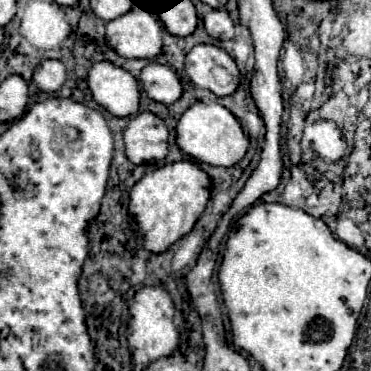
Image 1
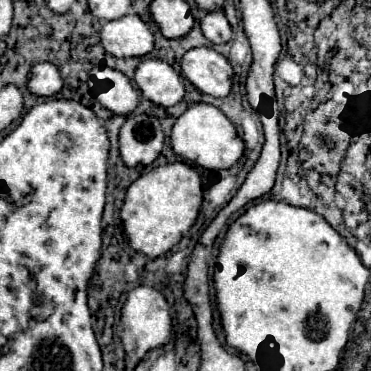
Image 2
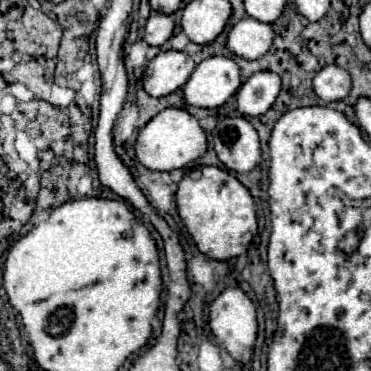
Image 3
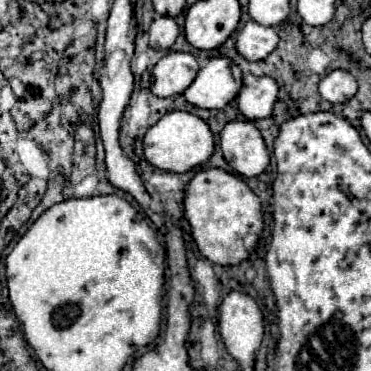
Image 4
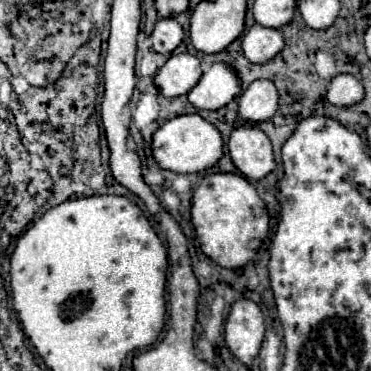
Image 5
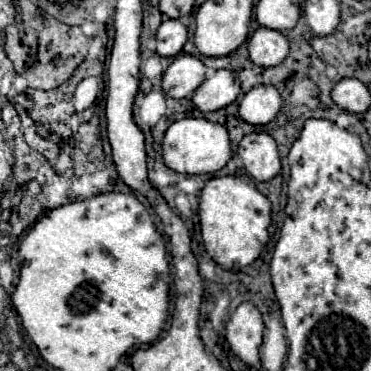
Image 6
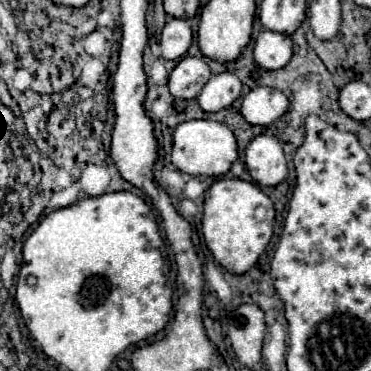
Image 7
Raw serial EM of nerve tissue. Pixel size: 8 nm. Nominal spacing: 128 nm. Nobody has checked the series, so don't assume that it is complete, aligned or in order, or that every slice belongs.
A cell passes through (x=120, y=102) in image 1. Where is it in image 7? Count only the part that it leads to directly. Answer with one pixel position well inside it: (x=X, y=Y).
(x=264, y=106)

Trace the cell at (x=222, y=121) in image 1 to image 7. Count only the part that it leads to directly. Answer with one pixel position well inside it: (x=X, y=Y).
(x=200, y=148)

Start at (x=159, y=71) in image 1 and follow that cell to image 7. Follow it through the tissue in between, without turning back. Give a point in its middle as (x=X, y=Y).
(x=220, y=93)

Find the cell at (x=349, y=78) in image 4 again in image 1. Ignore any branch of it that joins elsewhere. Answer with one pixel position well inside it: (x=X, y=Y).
(x=49, y=75)

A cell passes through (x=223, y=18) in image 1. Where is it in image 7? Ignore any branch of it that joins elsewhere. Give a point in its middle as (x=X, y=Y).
(x=177, y=36)

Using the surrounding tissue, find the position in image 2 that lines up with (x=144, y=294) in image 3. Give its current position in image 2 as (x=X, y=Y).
(x=226, y=294)

